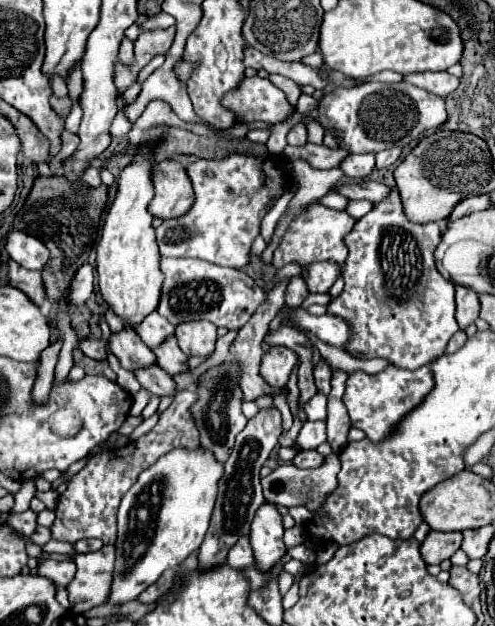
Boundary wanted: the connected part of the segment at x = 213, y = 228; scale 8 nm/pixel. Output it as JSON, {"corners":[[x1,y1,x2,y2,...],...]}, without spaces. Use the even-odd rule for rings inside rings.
{"corners":[[237,153,221,161,199,159,191,163,187,173,193,181,195,205,187,215,167,219,157,227,161,257,197,257,221,267,243,269,249,263,251,243,259,235,265,205,269,205,271,199,281,197,289,185,285,161,283,155,257,159],[207,171,211,171,213,177,207,177]]}

